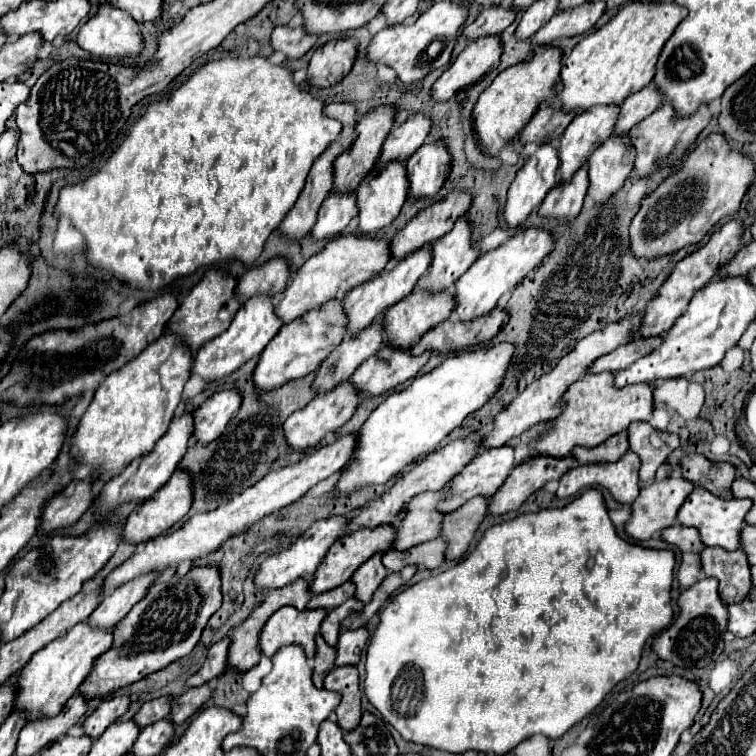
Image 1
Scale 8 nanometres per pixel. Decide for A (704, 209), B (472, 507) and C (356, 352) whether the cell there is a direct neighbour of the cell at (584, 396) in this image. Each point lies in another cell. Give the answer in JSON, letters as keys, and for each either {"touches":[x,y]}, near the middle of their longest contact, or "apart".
{"A":"apart","B":"apart","C":"apart"}

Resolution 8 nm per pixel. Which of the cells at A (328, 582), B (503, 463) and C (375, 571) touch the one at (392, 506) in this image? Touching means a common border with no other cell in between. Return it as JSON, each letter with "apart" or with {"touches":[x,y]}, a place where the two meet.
{"A":{"touches":[373,527]},"B":{"touches":[462,468]},"C":"apart"}

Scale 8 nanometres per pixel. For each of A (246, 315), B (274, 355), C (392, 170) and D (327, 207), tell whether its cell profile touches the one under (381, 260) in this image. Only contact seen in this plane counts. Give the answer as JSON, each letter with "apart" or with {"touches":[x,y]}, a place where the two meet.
{"A":{"touches":[276,314]},"B":{"touches":[312,309]},"C":{"touches":[365,234]},"D":{"touches":[335,237]}}

